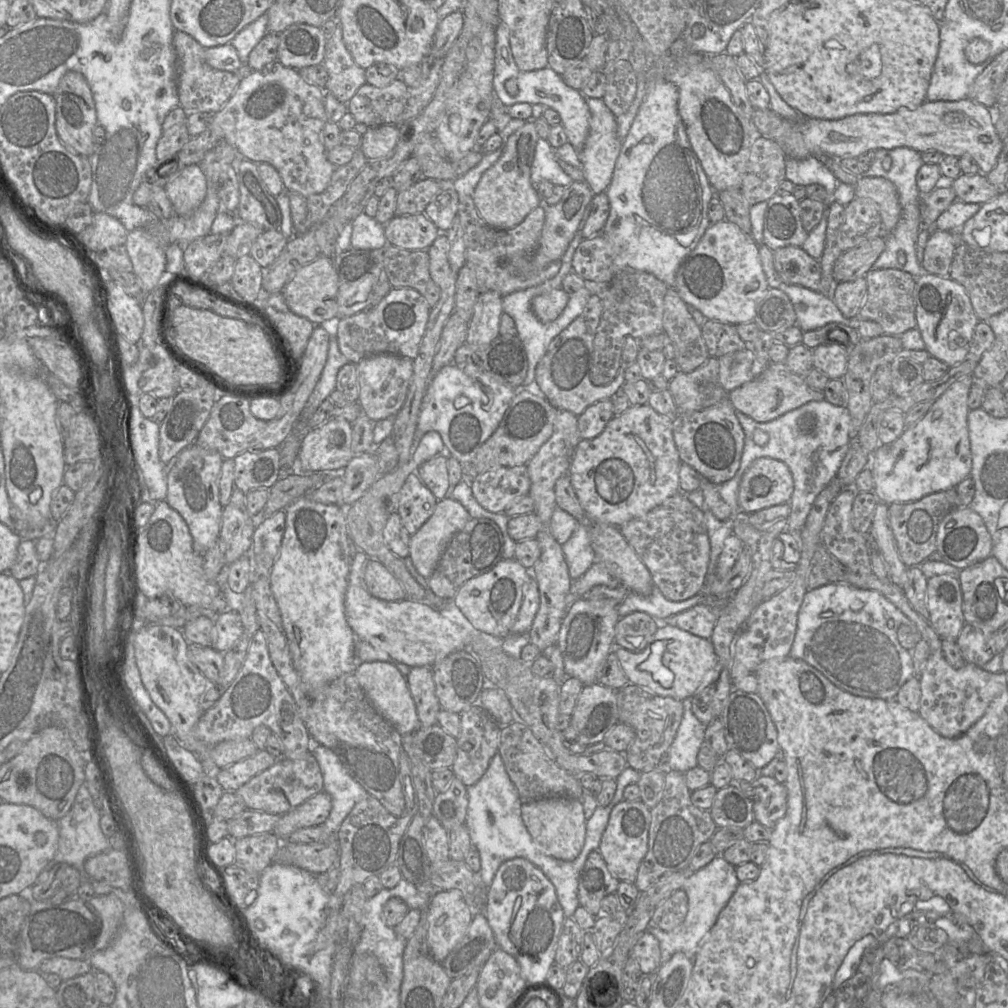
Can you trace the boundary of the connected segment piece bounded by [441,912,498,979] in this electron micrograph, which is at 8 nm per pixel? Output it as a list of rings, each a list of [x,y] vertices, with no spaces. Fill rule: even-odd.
[[[475,912],[462,940],[441,962],[451,979],[480,972],[490,955],[498,948],[494,933],[483,912]]]

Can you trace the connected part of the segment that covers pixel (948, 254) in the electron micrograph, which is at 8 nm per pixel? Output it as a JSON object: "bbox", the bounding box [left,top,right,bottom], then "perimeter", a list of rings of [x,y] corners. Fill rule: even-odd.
{"bbox":[923,229,958,277],"perimeter":[[[933,229],[924,251],[923,271],[948,277],[958,239],[954,231]]]}

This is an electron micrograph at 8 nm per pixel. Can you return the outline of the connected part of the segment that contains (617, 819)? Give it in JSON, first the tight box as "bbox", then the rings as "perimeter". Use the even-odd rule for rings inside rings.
{"bbox":[597,800,650,882],"perimeter":[[[622,800],[612,809],[597,851],[610,873],[619,881],[635,882],[639,865],[648,851],[650,823],[650,809],[642,801]]]}

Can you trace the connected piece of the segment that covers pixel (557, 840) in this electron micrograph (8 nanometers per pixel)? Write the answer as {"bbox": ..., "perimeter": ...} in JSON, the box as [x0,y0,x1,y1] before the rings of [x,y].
{"bbox":[521,797,586,861],"perimeter":[[[549,797],[524,801],[521,816],[532,839],[543,853],[559,860],[573,861],[580,854],[586,835],[586,819],[581,800]]]}

